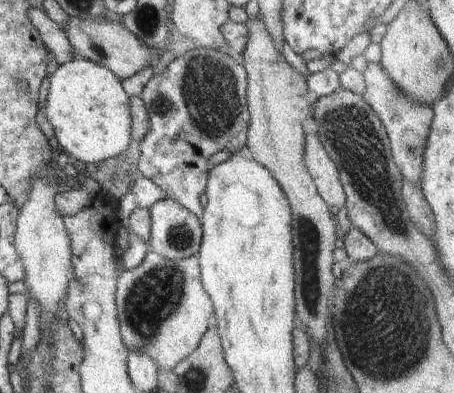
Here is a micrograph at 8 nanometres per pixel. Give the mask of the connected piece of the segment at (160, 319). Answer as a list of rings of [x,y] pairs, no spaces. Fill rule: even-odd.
[[[148,250],[144,261],[119,274],[115,303],[122,341],[128,351],[142,351],[158,369],[169,369],[184,361],[200,345],[215,309],[204,291],[199,256],[169,260]]]

